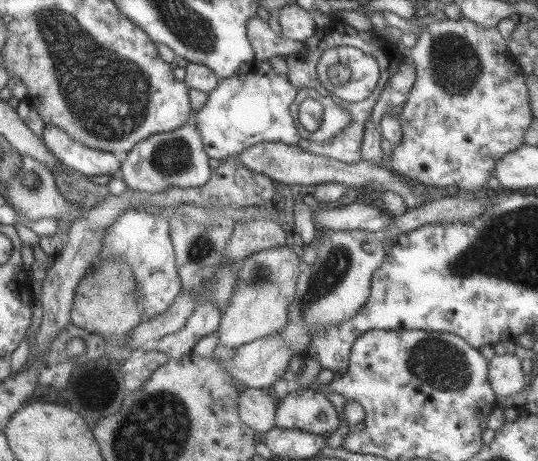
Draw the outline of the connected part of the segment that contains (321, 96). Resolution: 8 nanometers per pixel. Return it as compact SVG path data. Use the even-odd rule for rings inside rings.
M318 87L304 88L298 91L295 101L290 106L291 116L296 119L299 114L299 107L305 99L315 99L323 105L323 123L320 132L310 132L297 124L297 129L302 139L313 140L317 143L325 143L329 141L335 133L339 133L343 128L351 123L351 116L349 112L345 112L341 106L338 105L337 100L332 96L325 94Z

